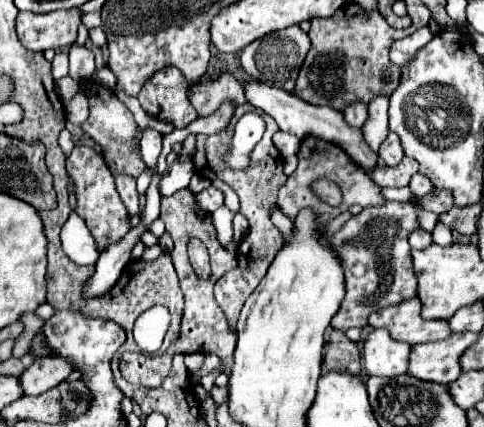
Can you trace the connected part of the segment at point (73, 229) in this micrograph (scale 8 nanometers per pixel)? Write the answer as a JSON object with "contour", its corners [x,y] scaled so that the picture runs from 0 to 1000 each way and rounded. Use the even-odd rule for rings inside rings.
{"contour":[[[140,407],[143,480],[149,487],[143,513],[126,536],[126,569],[138,602],[163,621],[192,621],[205,607],[205,588],[196,560],[188,560],[184,536],[171,513],[163,513],[155,494],[157,466],[151,447],[151,422]]]}

